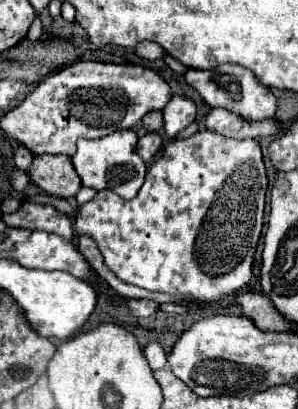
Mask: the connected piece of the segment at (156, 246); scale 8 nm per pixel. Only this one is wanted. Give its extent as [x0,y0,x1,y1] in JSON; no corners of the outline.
[75,131,267,303]

